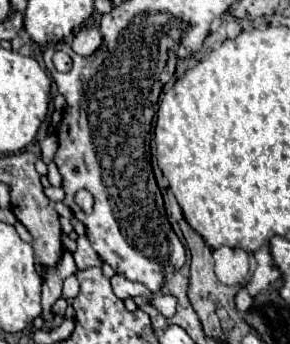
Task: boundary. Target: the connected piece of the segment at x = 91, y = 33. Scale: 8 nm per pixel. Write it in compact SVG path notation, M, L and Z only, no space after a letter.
M81 27L73 39L73 51L77 55L89 57L101 45L101 33L95 27Z

